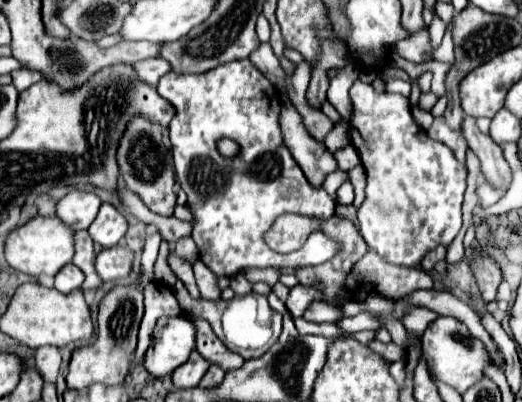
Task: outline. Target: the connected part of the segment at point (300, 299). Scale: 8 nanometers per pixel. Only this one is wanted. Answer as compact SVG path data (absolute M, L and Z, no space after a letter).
M299 284L299 286L291 288L291 294L289 294L285 306L287 306L287 310L291 312L291 316L297 318L297 316L303 316L303 312L307 310L307 306L309 306L313 300L321 300L321 292L315 290L315 288L311 288L311 286Z

